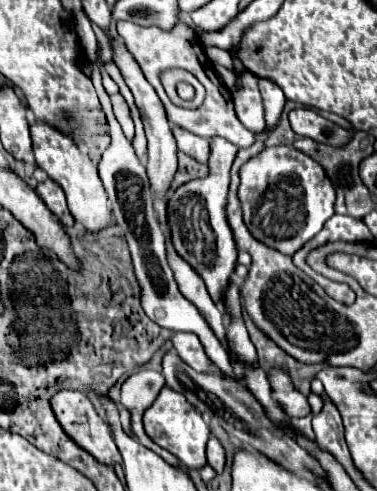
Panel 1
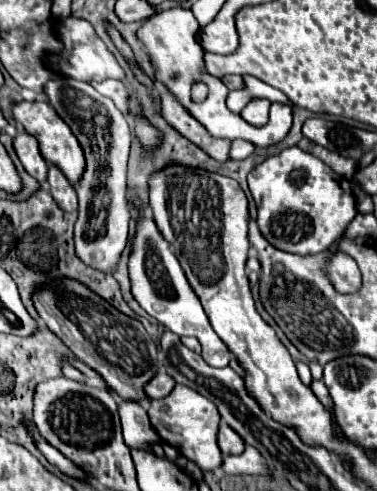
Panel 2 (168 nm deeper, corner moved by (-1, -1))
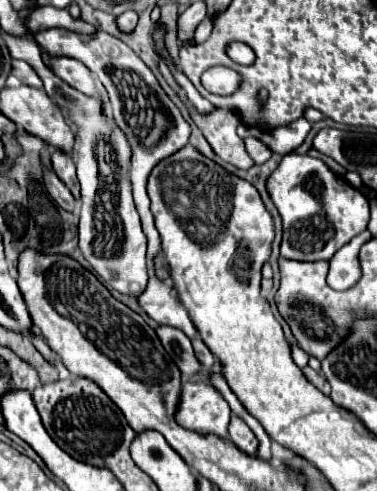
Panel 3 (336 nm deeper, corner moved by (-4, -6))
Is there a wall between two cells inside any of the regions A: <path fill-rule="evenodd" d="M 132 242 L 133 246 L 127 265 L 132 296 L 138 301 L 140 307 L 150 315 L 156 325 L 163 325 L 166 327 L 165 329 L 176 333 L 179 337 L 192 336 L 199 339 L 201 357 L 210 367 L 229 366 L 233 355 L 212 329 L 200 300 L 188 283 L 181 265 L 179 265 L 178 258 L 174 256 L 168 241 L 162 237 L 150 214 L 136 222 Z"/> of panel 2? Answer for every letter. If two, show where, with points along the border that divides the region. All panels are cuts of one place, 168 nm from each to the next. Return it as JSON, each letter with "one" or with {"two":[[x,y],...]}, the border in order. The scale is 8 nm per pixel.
{"A":"one"}

